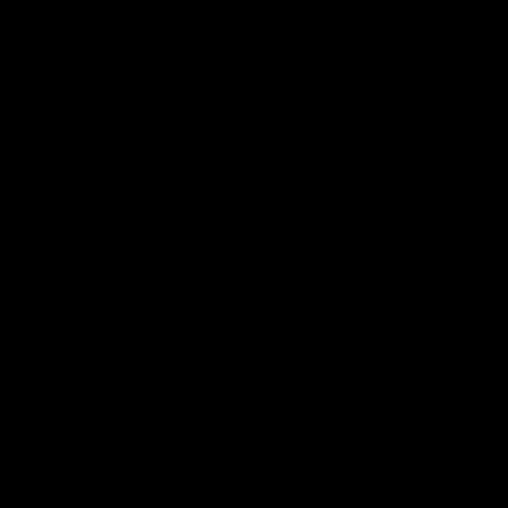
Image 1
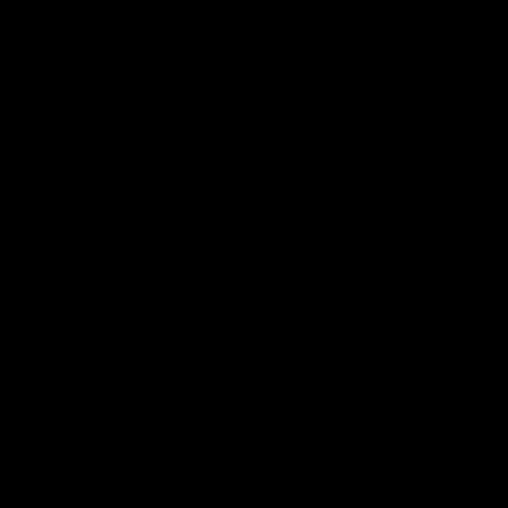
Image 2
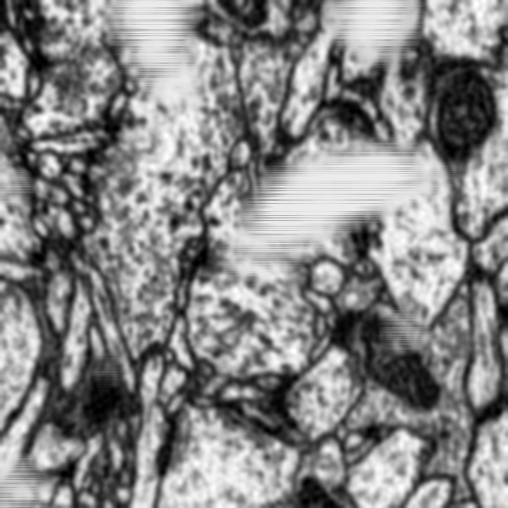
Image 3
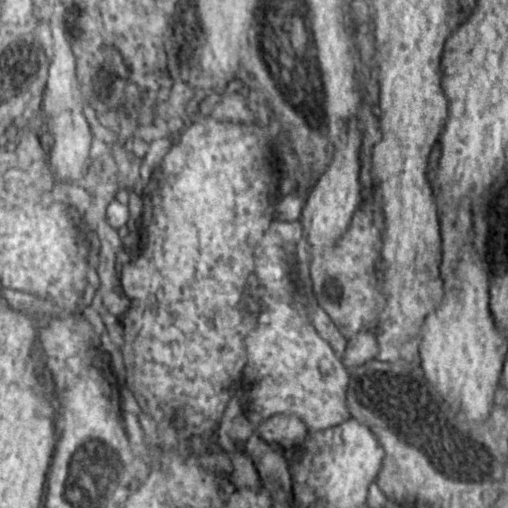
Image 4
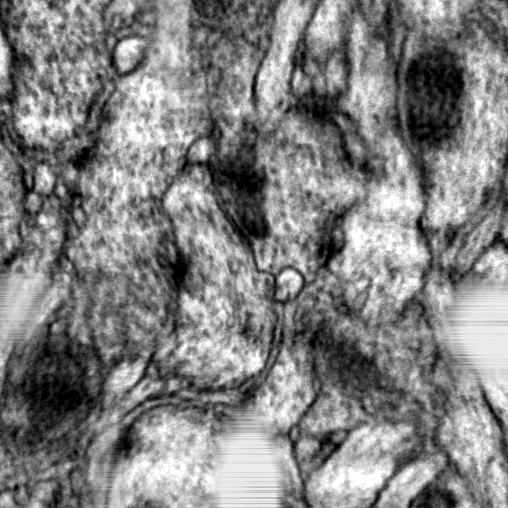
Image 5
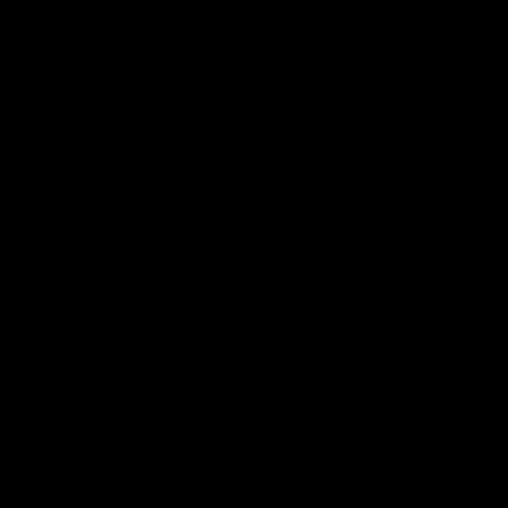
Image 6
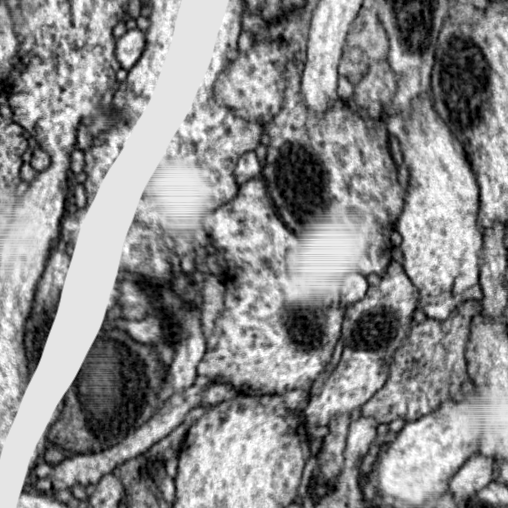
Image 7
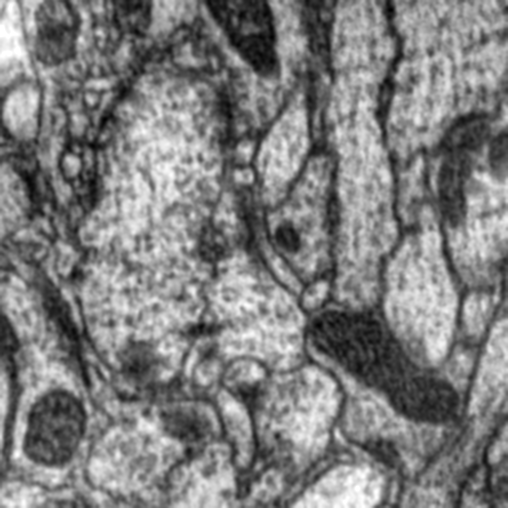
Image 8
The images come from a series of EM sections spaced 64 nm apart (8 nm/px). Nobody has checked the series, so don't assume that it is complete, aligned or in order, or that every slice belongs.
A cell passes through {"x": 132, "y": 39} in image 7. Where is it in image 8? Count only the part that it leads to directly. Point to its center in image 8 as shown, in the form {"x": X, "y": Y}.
{"x": 190, "y": 58}

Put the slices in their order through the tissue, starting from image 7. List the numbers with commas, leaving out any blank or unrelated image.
7, 5, 3, 4, 8

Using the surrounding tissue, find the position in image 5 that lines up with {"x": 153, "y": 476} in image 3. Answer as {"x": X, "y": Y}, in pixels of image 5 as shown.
{"x": 101, "y": 482}

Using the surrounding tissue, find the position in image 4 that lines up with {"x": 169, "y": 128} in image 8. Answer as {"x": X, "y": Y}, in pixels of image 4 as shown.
{"x": 217, "y": 180}

